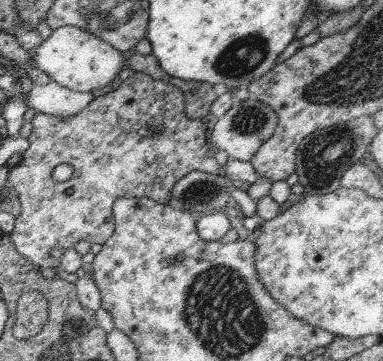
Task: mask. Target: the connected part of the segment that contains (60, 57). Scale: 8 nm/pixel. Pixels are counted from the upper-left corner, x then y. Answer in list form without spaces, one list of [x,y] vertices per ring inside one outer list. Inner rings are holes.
[[[66,25],[56,29],[50,38],[42,40],[41,46],[32,52],[32,66],[45,72],[54,83],[81,93],[90,93],[112,84],[119,75],[123,77],[128,54],[114,48],[108,41],[94,36],[81,28]]]

